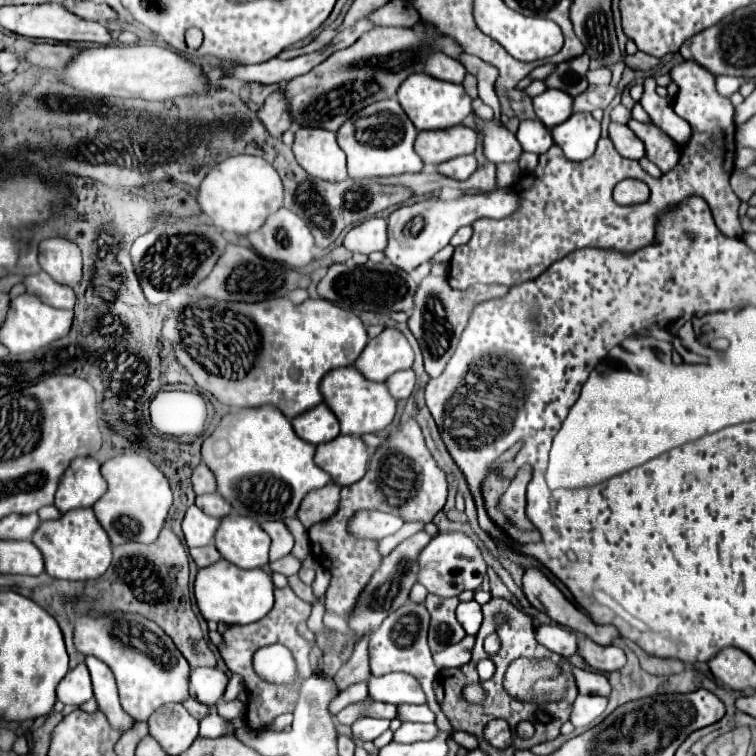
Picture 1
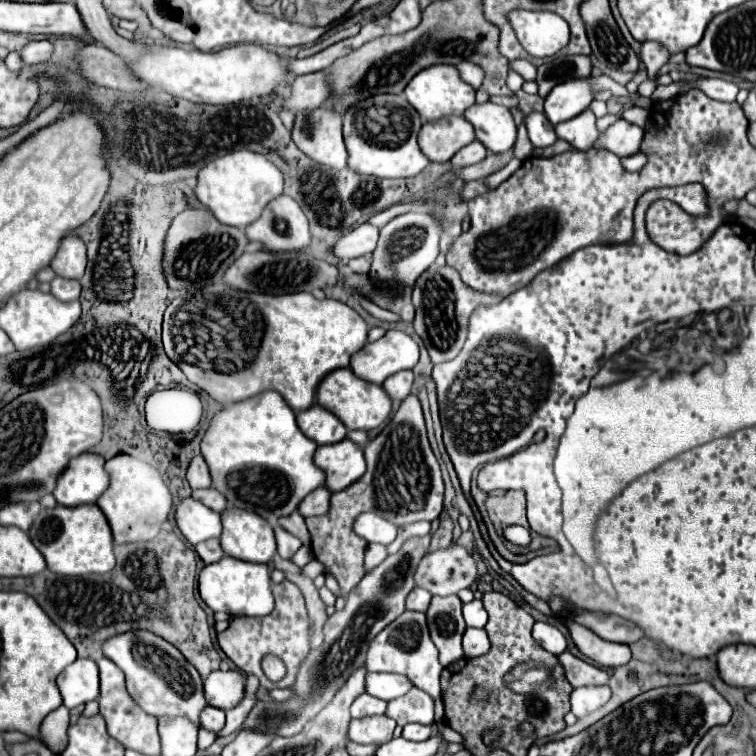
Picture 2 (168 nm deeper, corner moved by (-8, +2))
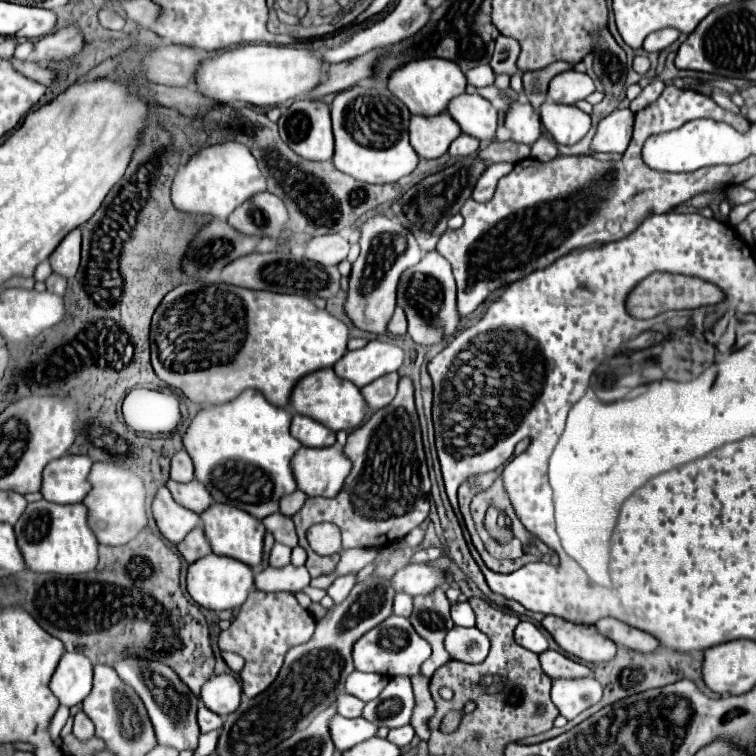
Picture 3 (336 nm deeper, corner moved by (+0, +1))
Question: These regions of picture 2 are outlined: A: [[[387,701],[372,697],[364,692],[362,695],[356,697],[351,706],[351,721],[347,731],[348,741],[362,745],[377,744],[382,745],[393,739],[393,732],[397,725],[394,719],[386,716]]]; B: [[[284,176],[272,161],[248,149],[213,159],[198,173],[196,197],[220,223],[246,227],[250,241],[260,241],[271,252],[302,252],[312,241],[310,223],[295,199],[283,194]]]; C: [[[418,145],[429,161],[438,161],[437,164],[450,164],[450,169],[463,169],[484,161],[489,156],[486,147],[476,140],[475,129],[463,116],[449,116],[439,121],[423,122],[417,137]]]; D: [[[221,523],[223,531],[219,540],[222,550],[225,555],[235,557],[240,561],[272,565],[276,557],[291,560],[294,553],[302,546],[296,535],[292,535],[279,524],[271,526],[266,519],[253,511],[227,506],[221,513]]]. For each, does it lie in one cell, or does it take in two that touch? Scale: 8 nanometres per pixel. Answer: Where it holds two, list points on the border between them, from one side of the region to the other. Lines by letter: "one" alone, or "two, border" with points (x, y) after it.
A: two, border (384, 715), (375, 714), (351, 718)
B: two, border (282, 194), (274, 198), (259, 216), (246, 227)
C: two, border (475, 140), (463, 146), (448, 163)
D: two, border (273, 526), (275, 541), (276, 556)

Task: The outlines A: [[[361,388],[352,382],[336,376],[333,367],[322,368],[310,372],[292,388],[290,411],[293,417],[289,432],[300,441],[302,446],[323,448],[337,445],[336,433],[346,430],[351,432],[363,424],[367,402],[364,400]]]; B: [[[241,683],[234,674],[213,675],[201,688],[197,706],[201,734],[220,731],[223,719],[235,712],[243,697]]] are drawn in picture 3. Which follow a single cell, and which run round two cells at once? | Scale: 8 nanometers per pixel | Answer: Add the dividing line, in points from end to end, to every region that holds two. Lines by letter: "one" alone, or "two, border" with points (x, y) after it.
A: two, border (293, 413), (312, 417), (336, 432)
B: two, border (200, 702), (211, 709), (222, 719)

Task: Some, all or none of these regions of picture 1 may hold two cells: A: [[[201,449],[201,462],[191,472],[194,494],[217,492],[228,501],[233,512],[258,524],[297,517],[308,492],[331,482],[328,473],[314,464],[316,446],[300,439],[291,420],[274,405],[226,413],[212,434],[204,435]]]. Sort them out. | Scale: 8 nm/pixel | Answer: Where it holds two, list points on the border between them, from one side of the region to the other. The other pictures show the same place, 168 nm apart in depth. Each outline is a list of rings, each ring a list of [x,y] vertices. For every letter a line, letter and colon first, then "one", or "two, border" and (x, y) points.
A: two, border (201, 462), (212, 473), (215, 479), (216, 491)

